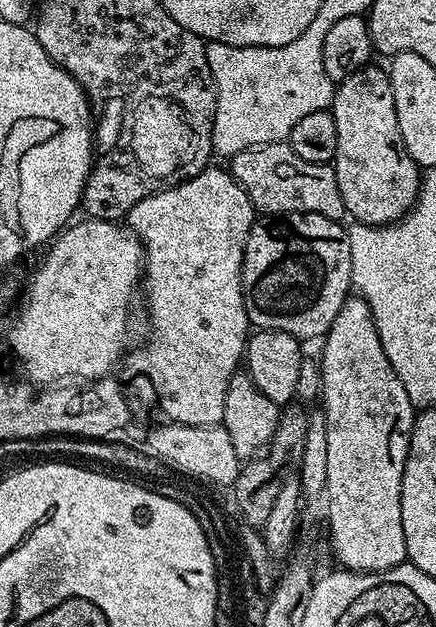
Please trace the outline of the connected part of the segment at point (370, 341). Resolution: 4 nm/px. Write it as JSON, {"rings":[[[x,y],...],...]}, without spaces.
{"rings":[[[348,295],[322,344],[323,356],[319,360],[323,378],[321,410],[325,414],[329,438],[325,528],[331,531],[331,548],[348,572],[396,568],[407,560],[405,530],[401,526],[401,478],[405,474],[417,409],[409,394],[405,394],[405,386],[401,386],[401,378],[397,378],[389,358],[385,358],[385,346],[381,346],[375,319],[362,296]]]}

